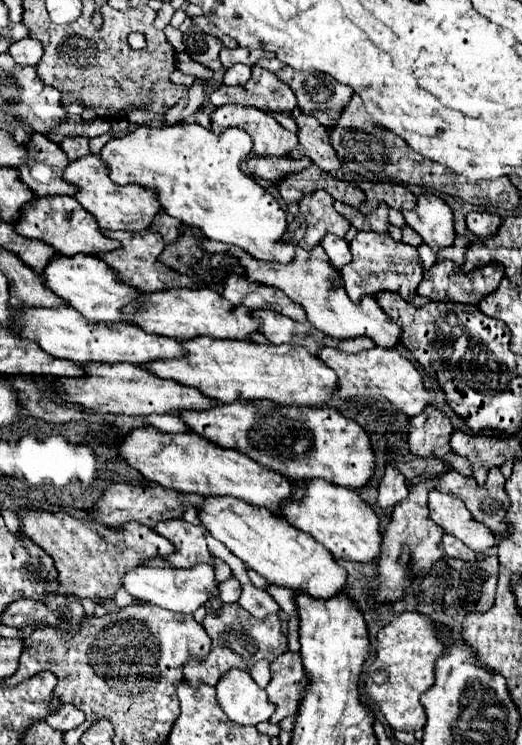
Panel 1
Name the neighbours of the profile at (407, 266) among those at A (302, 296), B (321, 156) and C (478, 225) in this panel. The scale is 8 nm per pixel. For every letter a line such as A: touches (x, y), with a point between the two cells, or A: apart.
A: touches (348, 294)
B: apart
C: apart

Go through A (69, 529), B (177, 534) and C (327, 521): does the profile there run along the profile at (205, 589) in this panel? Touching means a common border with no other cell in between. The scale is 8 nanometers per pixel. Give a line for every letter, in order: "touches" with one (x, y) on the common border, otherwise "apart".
A: touches (127, 570)
B: touches (192, 565)
C: apart

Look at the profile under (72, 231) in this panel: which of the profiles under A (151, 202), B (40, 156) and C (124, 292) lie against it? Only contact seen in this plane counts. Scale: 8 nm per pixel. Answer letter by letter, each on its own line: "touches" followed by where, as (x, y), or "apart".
A: touches (88, 212)
B: touches (54, 195)
C: touches (77, 254)

